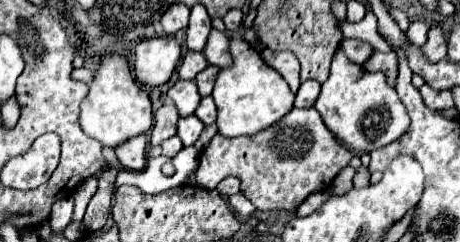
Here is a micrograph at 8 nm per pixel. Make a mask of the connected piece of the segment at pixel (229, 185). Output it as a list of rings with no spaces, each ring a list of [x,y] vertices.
[[[225,177],[219,185],[217,185],[217,191],[225,197],[231,197],[239,191],[239,179],[237,177]]]

